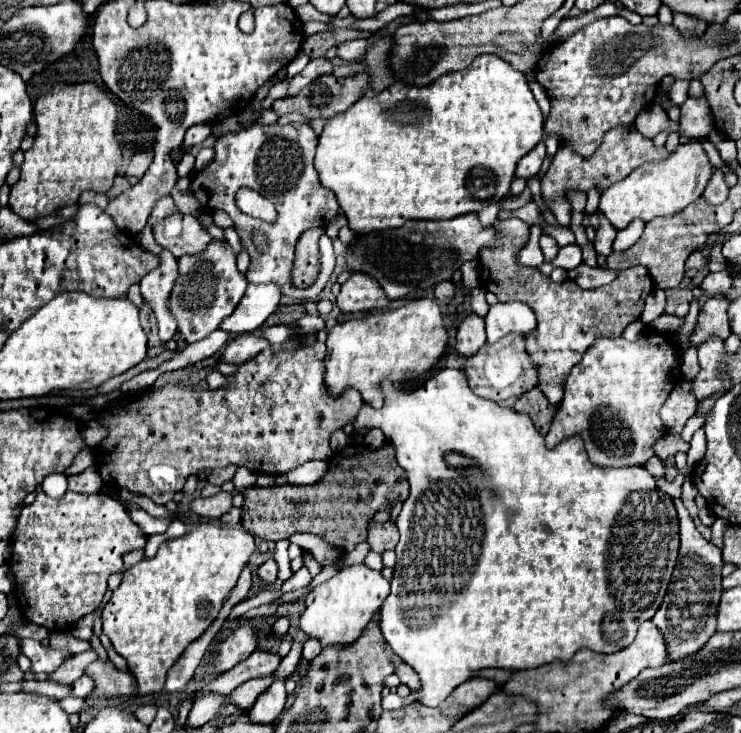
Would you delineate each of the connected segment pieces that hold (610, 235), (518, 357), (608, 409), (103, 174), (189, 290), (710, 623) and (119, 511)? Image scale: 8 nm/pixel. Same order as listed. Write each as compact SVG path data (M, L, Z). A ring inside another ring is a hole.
M595 211L595 215L599 217L599 227L597 227L593 245L595 245L595 251L597 251L599 255L605 255L605 257L607 257L607 255L611 253L611 245L609 245L609 241L615 239L617 229L613 229L613 225L607 221L607 217L605 217L601 211Z
M509 333L497 343L485 343L473 357L465 357L463 373L473 393L493 401L519 397L537 385L537 367L533 361L529 361L525 339L517 333Z
M647 331L633 343L623 337L599 337L593 347L587 349L583 359L571 369L565 381L563 401L557 407L549 433L545 435L547 447L553 449L559 441L577 433L583 437L589 459L595 465L629 467L645 463L653 455L651 445L665 435L665 427L657 411L679 381L679 359L681 351L671 347L671 339L667 339L663 333Z
M57 83L49 93L43 93L35 103L35 123L37 123L37 135L35 143L29 151L25 151L25 159L21 165L21 177L11 187L9 193L9 207L23 219L33 221L35 217L35 205L41 195L47 195L55 207L75 205L79 195L87 189L107 193L113 185L115 175L119 173L123 165L123 153L121 145L117 141L117 105L107 97L103 89L99 89L95 83Z
M213 239L199 255L185 255L177 259L179 277L169 295L169 311L177 321L179 333L187 343L195 343L213 333L229 313L239 305L249 281L247 273L241 273L235 263L235 251L227 241Z
M673 499L673 503L679 517L681 547L665 599L651 621L661 629L661 633L667 639L669 659L681 659L685 655L699 651L707 643L707 639L715 633L715 611L721 597L723 559L721 559L721 549L711 541L705 541L703 535L697 531L683 501Z
M43 491L37 493L35 501L23 507L11 537L13 553L9 559L9 569L15 575L15 593L19 605L23 607L23 615L31 623L37 623L49 631L69 631L81 617L99 607L107 591L107 579L123 569L123 555L145 547L145 541L145 533L131 521L127 507L107 493L99 491L83 495L65 491L59 499L53 499Z

